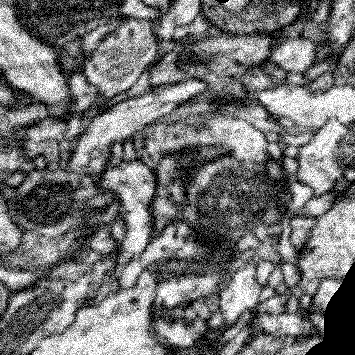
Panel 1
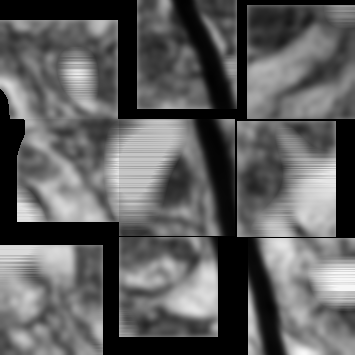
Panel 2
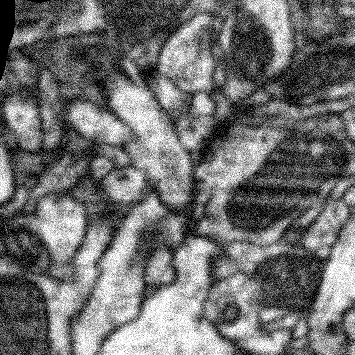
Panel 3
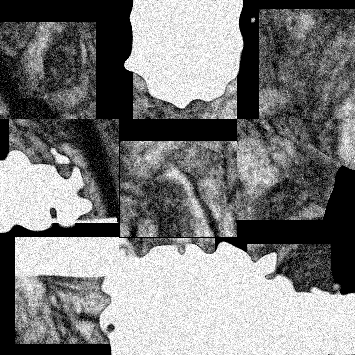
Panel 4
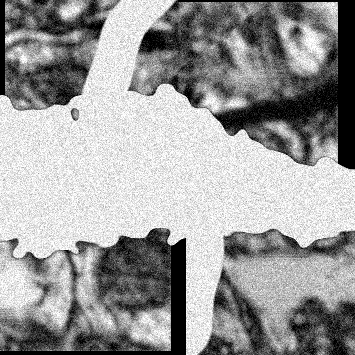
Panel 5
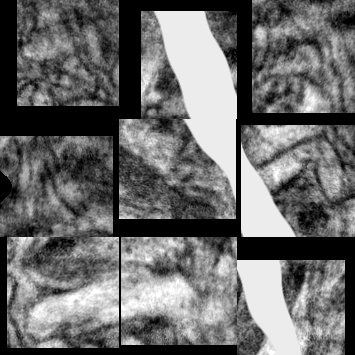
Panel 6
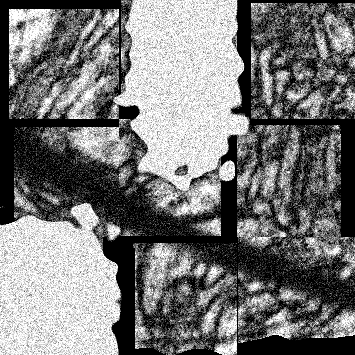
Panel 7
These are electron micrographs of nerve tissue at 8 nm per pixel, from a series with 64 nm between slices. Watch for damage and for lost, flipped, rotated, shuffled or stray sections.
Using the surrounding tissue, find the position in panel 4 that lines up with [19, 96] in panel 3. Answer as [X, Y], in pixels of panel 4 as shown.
[354, 75]

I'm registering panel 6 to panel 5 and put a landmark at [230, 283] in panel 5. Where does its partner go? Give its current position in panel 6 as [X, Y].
[64, 312]

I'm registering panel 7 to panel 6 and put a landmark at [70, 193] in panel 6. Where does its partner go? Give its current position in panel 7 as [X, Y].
[254, 150]

